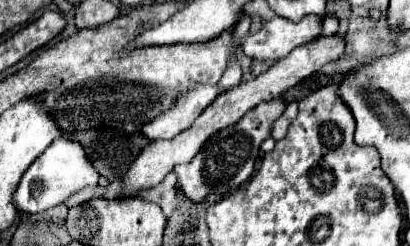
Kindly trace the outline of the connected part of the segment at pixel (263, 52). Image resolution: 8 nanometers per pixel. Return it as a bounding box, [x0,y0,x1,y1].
[242,16,322,62]

